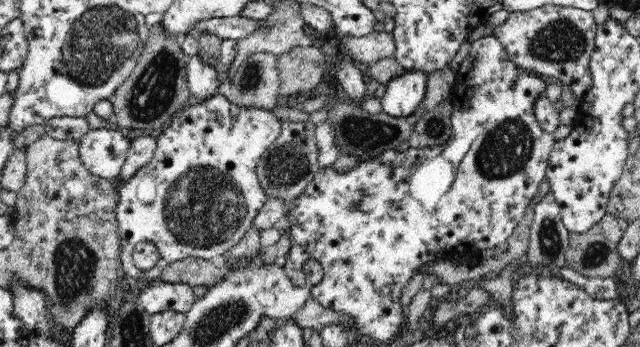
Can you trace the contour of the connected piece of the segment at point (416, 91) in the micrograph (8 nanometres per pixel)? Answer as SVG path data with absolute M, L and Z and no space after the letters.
M413 68L392 77L383 88L383 113L392 117L409 117L425 98L428 74Z

